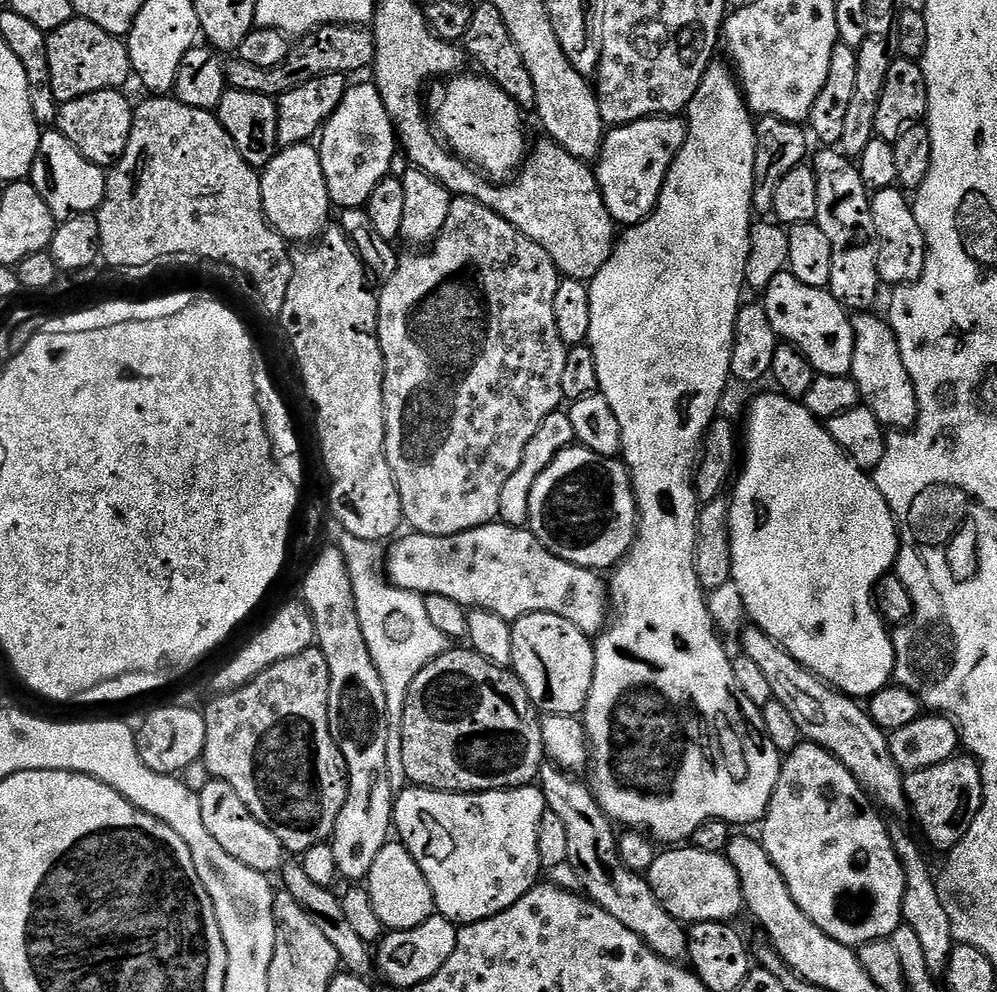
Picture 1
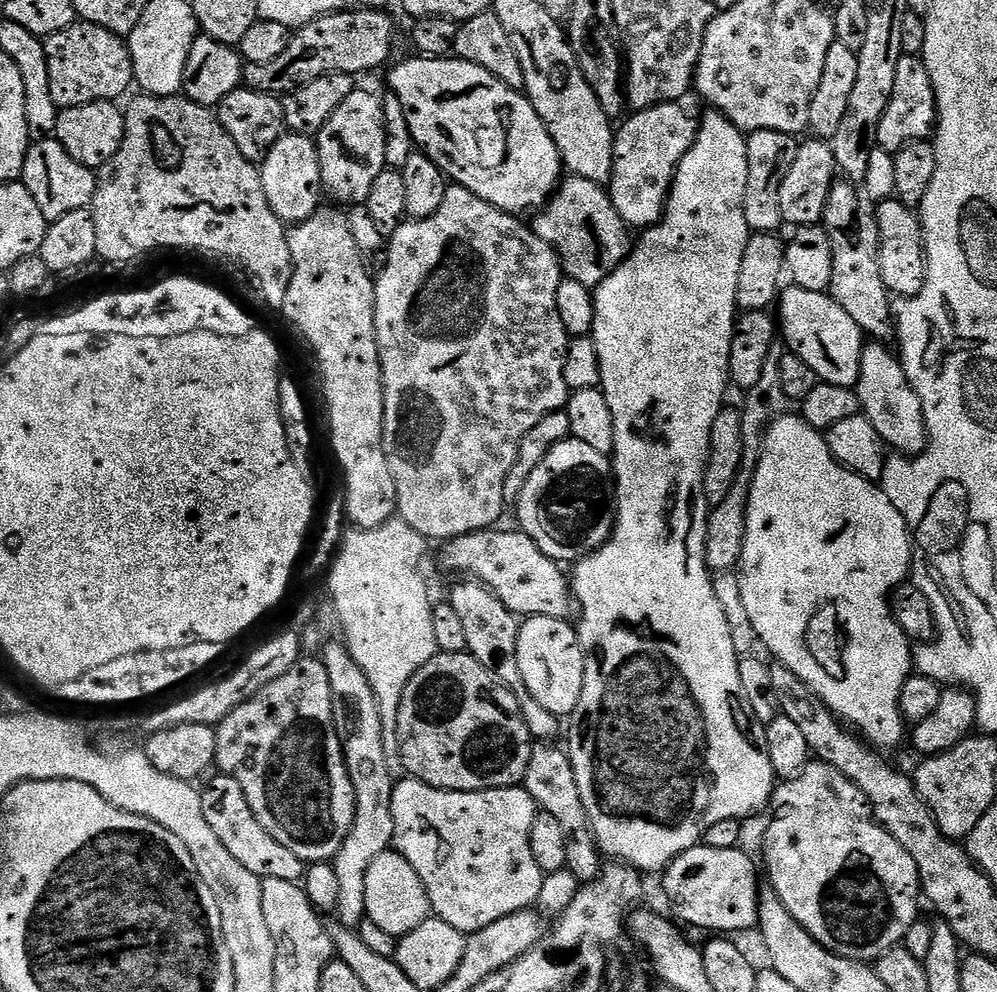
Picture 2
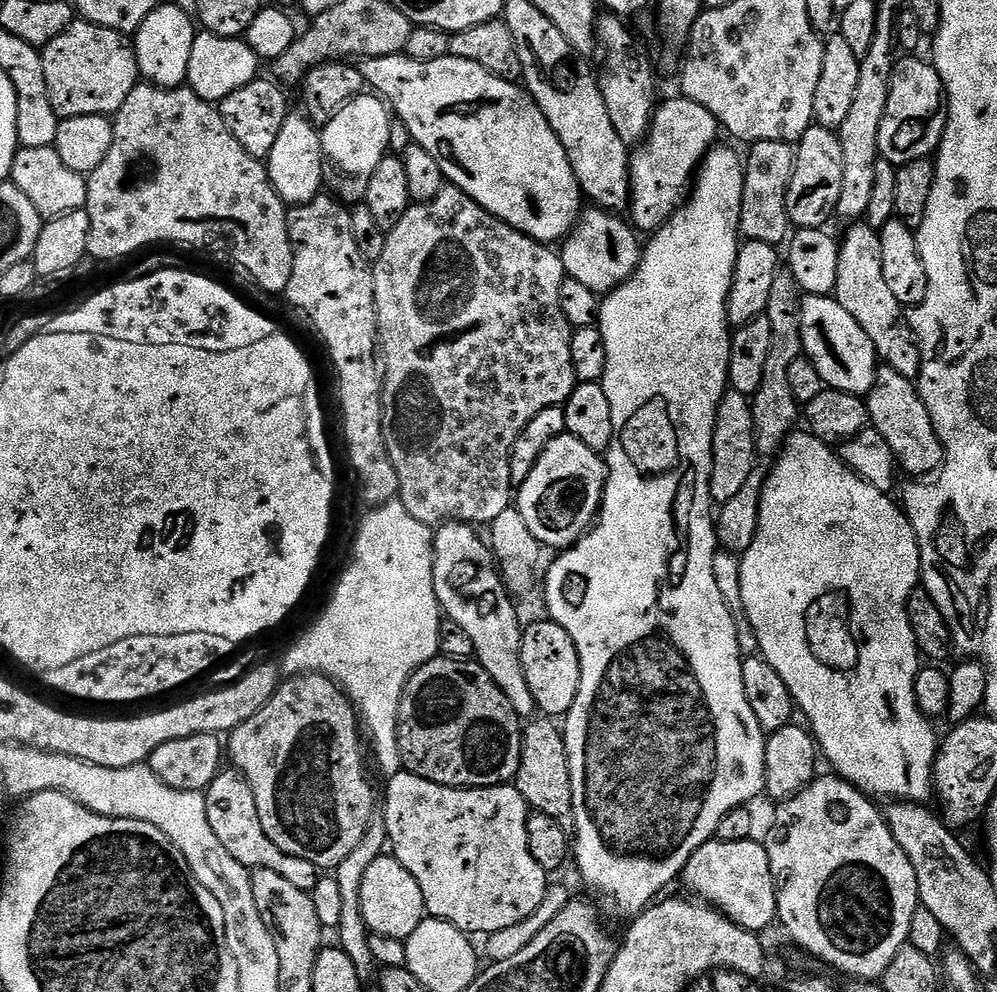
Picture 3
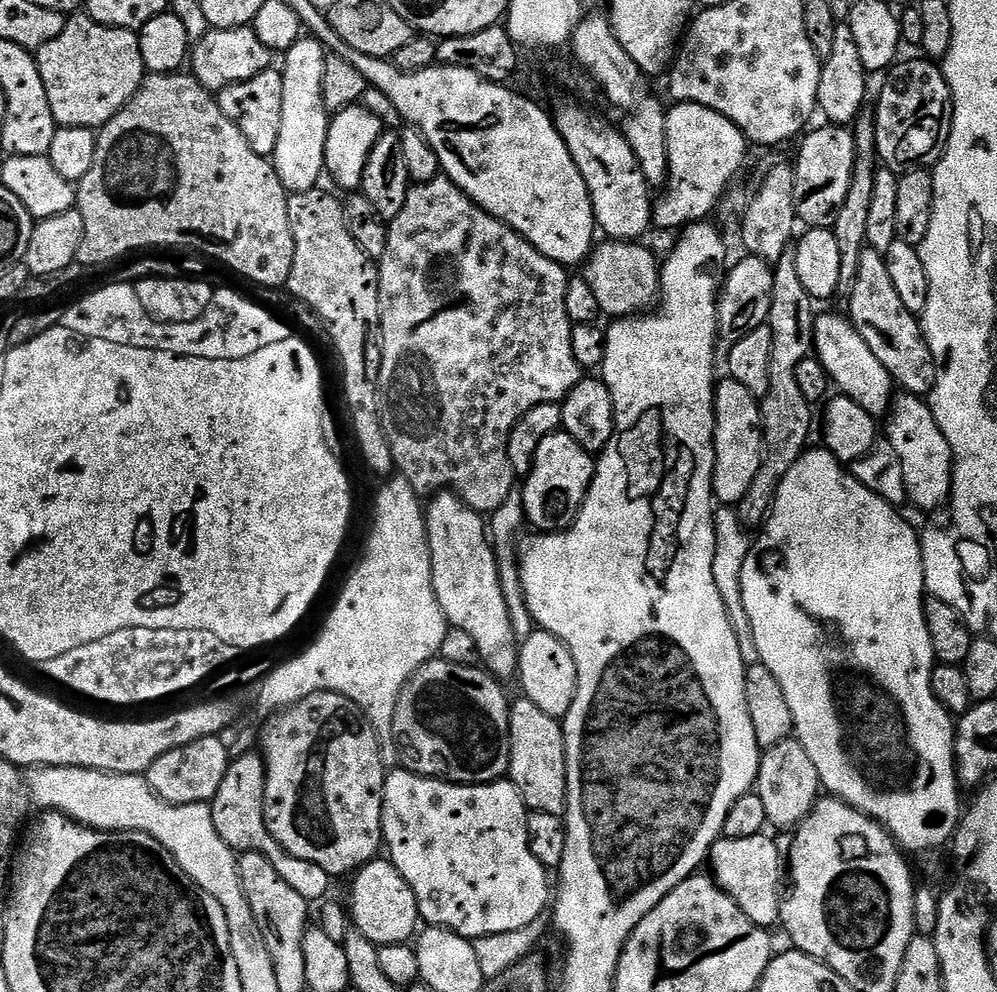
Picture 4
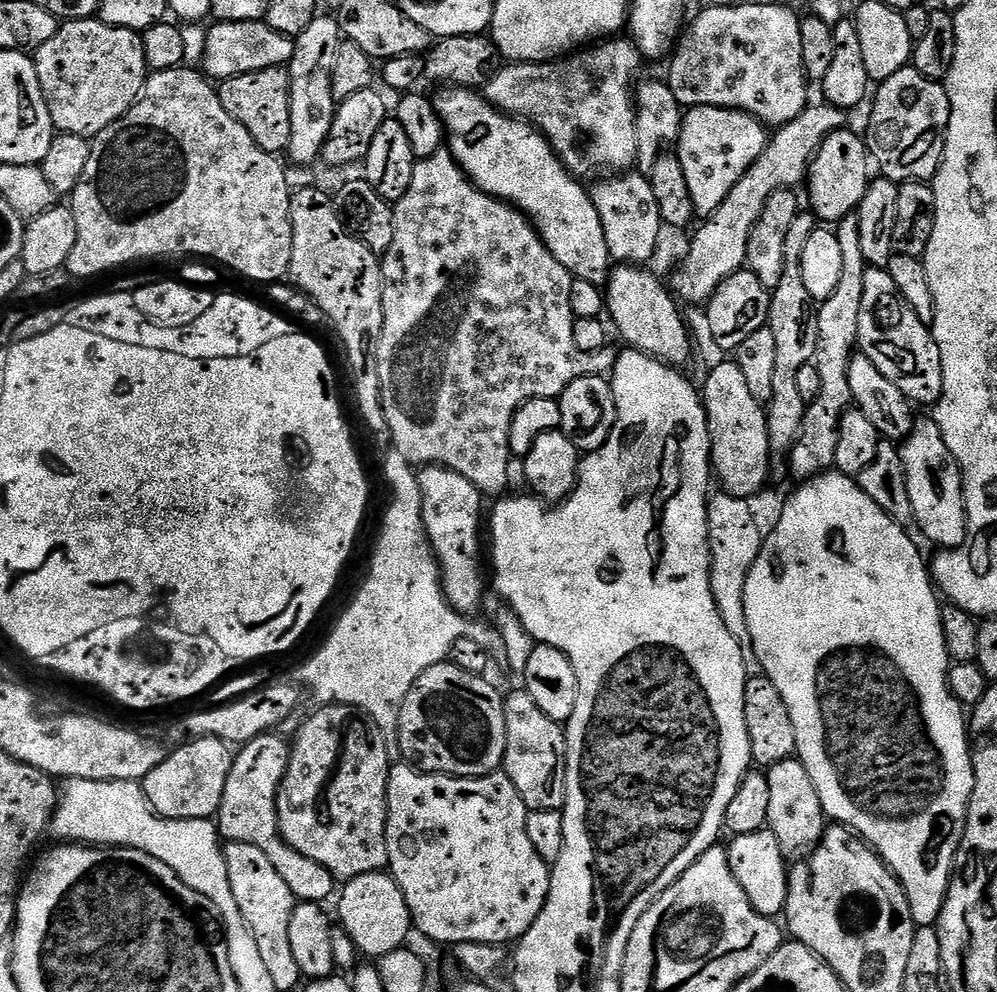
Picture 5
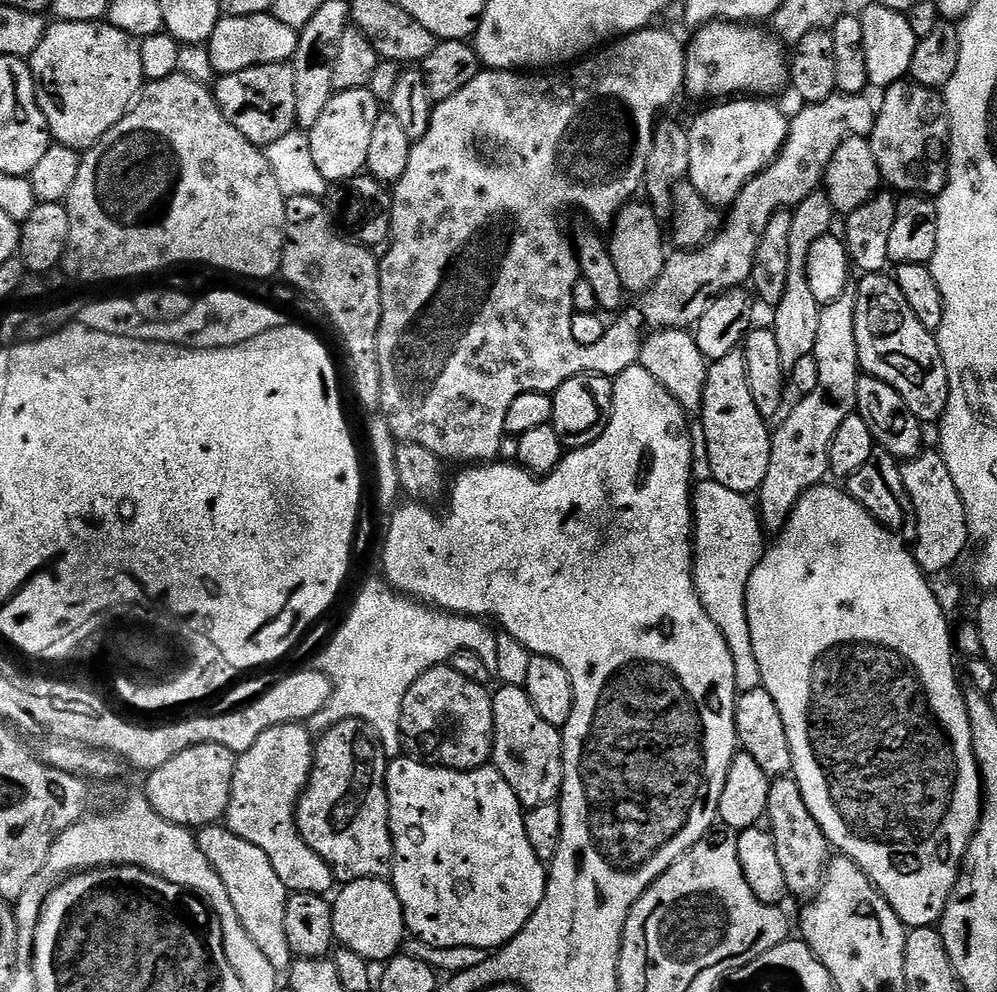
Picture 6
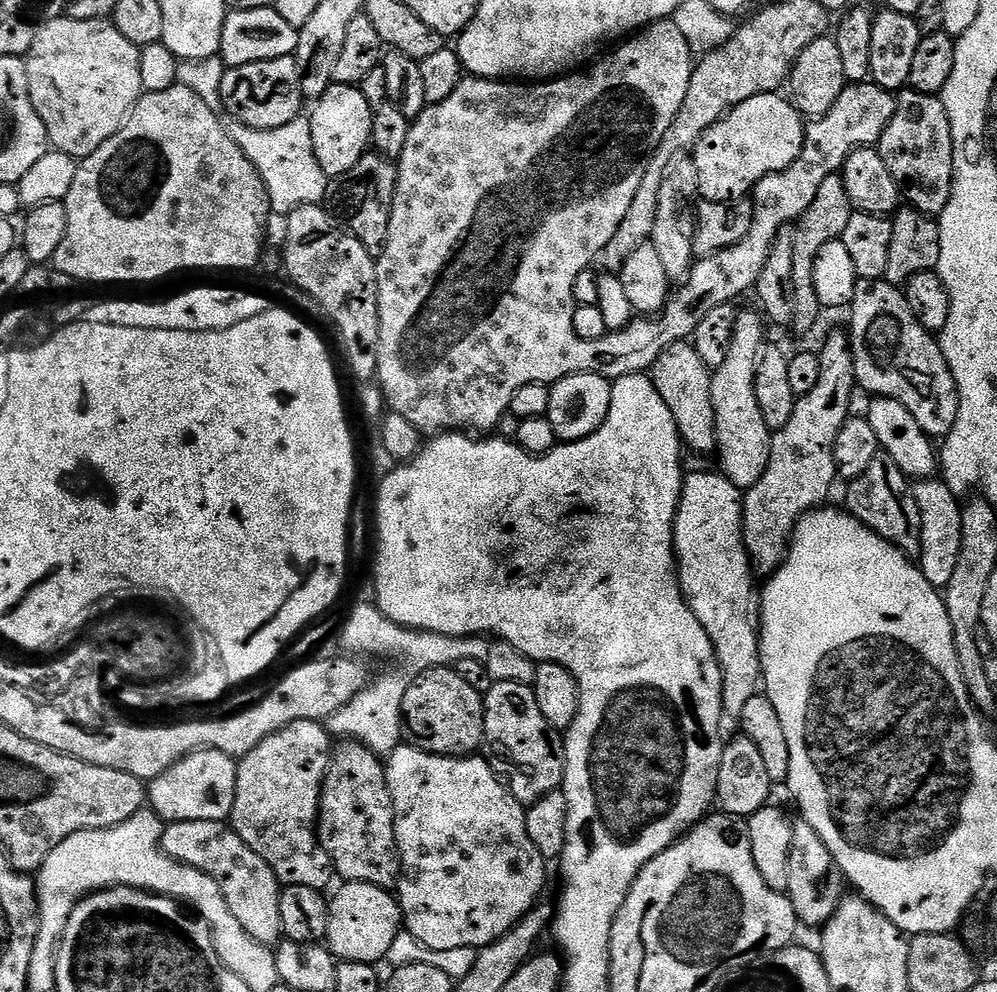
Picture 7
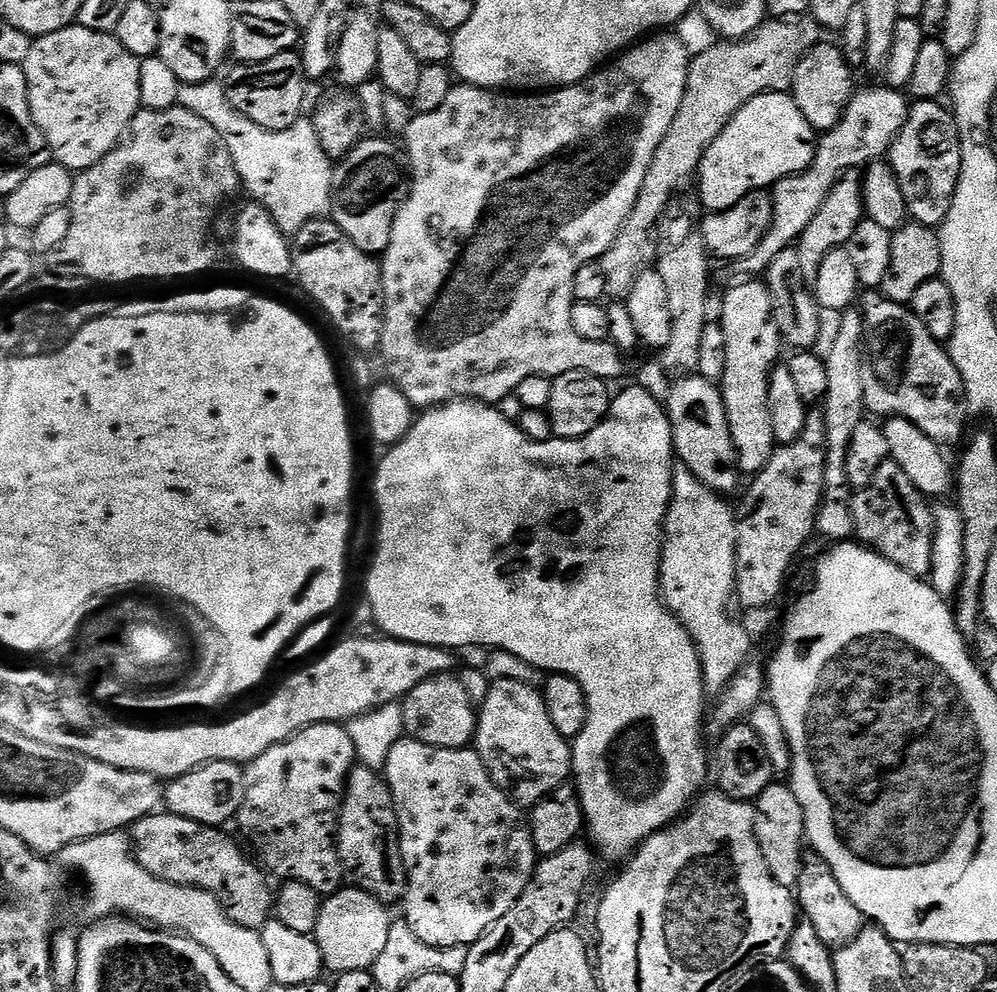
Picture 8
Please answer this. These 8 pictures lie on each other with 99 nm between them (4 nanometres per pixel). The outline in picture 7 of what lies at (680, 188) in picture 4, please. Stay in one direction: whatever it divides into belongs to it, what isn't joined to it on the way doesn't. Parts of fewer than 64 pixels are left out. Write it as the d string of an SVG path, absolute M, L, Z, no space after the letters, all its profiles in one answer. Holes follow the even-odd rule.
M776 92L758 94L729 110L717 124L700 135L700 141L694 149L694 163L698 166L698 192L703 199L723 204L745 199L756 184L762 182L762 178L786 170L786 166L800 157L804 149L806 120L792 105L791 99L781 96Z

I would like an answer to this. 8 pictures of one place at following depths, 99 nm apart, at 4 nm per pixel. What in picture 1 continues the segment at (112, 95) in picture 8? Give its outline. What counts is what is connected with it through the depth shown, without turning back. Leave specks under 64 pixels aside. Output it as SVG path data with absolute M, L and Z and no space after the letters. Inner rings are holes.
M74 18L66 26L47 33L50 86L57 105L94 94L98 90L123 89L124 83L133 79L128 45L121 37L94 26L94 22Z

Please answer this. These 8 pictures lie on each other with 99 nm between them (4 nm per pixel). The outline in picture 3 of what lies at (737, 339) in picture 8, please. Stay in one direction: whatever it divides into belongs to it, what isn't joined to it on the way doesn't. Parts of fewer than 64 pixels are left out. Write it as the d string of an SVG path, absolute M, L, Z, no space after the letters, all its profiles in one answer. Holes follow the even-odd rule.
M725 392L716 408L716 425L712 439L712 473L708 475L708 495L713 505L719 506L730 502L746 478L750 478L752 467L758 462L756 455L756 427L752 417L752 405L749 397L741 392Z

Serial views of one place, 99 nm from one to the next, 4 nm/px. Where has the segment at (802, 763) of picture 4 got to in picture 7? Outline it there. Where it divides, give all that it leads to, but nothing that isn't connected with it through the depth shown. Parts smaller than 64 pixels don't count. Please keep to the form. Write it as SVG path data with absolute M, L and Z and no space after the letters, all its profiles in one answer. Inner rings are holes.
M802 818L793 819L790 834L790 882L786 895L794 906L797 921L801 925L809 924L810 927L819 929L827 924L845 892L846 884L842 873L830 850L826 850L826 842L818 838L818 830L814 830L814 826L810 826L810 822Z

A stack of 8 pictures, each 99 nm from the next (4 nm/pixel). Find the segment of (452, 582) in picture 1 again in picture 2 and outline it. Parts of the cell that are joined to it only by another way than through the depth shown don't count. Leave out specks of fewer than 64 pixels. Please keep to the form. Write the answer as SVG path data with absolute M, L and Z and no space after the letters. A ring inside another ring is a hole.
M523 530L471 532L447 541L444 548L444 568L448 572L464 572L465 577L481 584L505 604L517 617L545 616L565 619L569 614L570 580L561 565L550 559Z

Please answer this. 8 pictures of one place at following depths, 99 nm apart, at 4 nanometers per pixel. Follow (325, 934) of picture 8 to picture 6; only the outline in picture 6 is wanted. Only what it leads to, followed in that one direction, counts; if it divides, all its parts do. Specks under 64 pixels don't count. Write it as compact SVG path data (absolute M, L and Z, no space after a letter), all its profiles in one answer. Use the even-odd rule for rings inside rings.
M352 878L340 893L335 893L336 900L332 904L332 917L334 918L335 943L354 950L362 959L369 962L387 962L405 947L406 929L402 902L398 902L398 894L393 890L391 883L384 878Z

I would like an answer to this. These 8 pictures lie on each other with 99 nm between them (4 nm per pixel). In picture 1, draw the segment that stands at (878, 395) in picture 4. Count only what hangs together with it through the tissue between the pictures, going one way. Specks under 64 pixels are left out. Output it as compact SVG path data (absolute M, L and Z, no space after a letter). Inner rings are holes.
M783 270L768 284L762 292L762 303L766 310L766 318L770 318L770 326L774 326L777 337L783 343L791 344L805 356L812 369L822 376L846 376L851 373L854 362L855 338L849 309L842 307L827 288L806 286L806 282L798 282L792 273Z

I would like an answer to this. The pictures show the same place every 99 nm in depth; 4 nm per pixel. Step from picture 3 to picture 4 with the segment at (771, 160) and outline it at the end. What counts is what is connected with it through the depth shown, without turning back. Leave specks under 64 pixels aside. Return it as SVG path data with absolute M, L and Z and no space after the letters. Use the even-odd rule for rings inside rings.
M776 164L764 176L760 189L752 196L744 217L740 220L740 240L744 243L744 252L756 256L768 265L774 266L778 258L793 243L792 231L798 228L796 211L794 210L794 178L793 165Z

